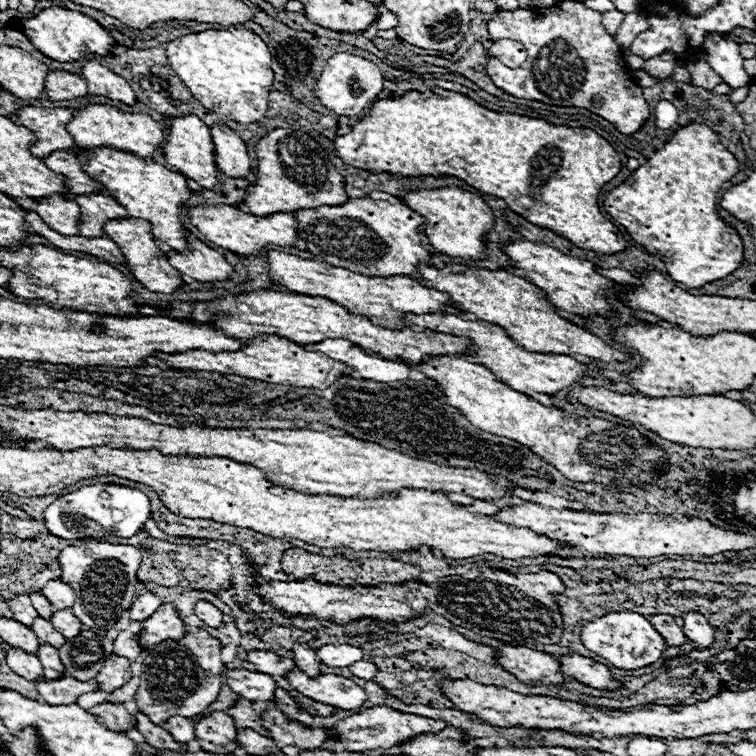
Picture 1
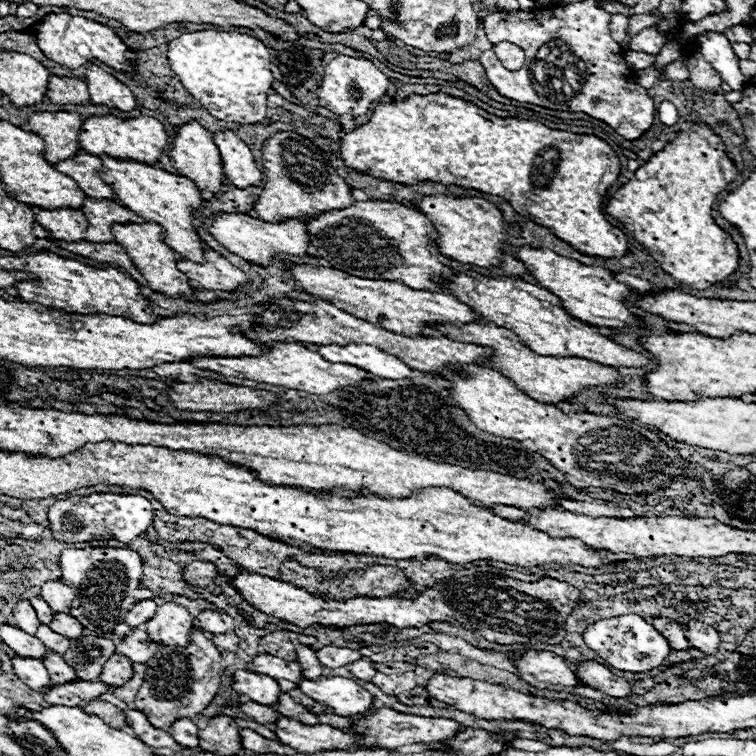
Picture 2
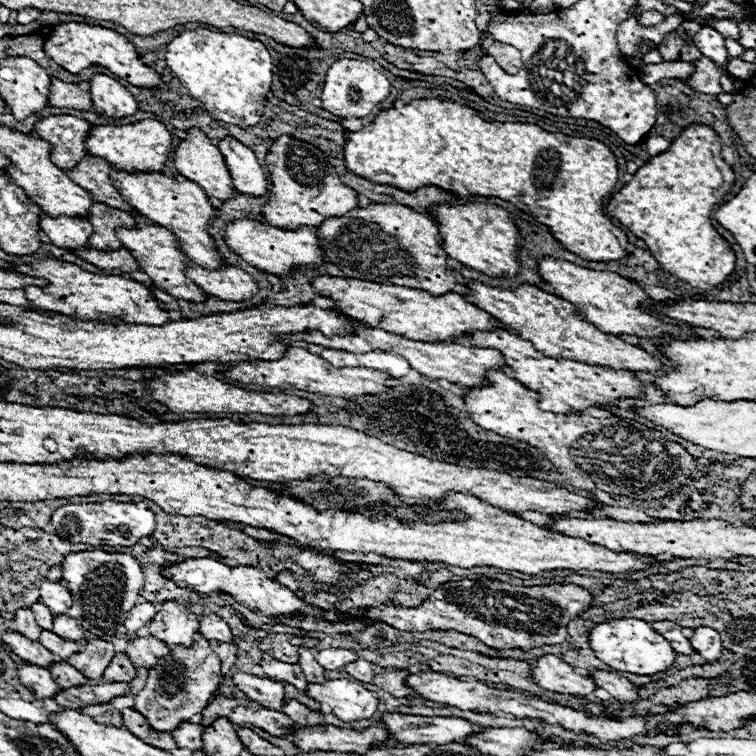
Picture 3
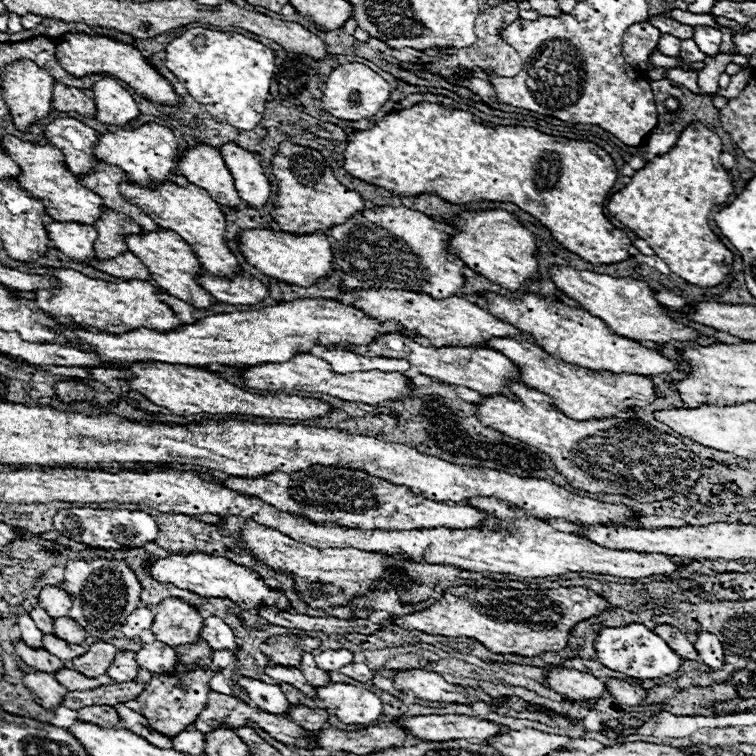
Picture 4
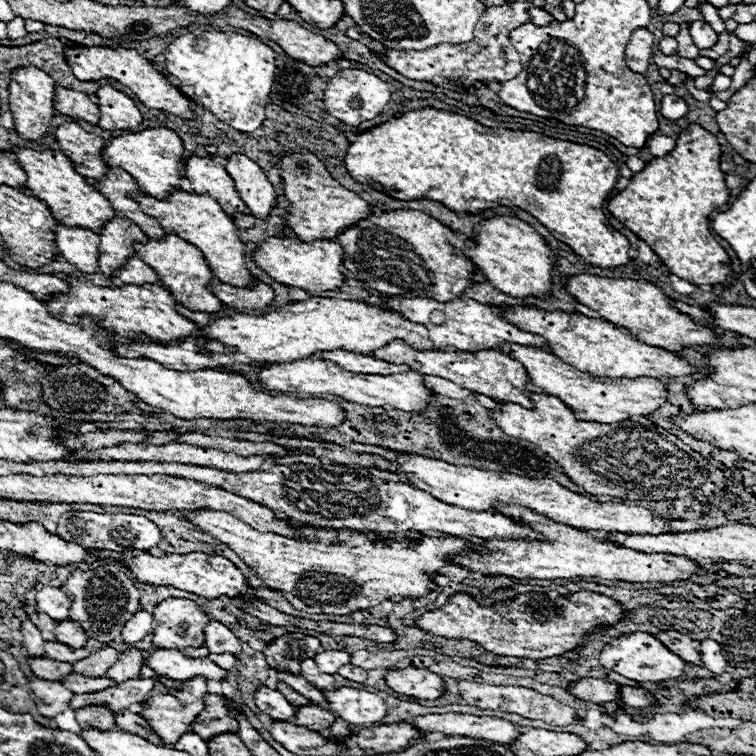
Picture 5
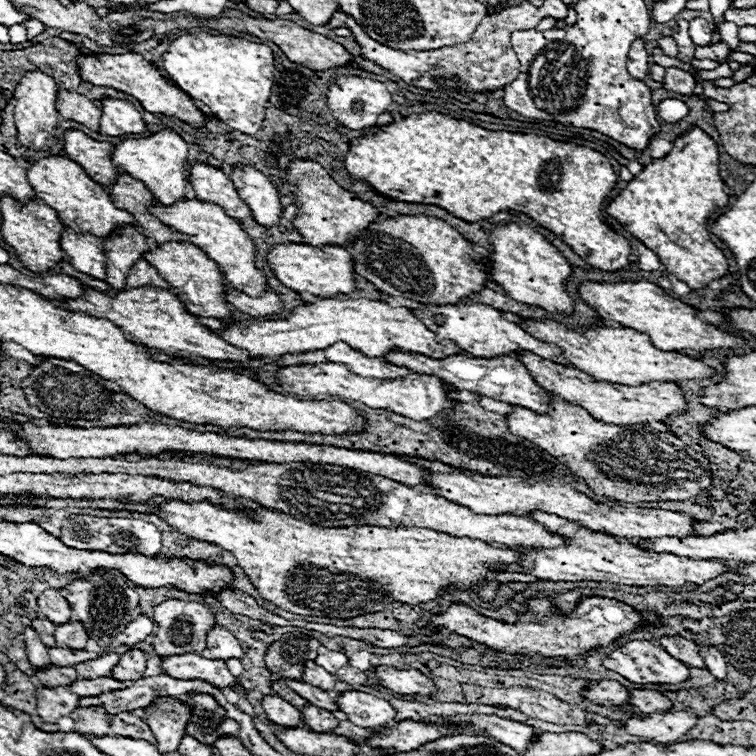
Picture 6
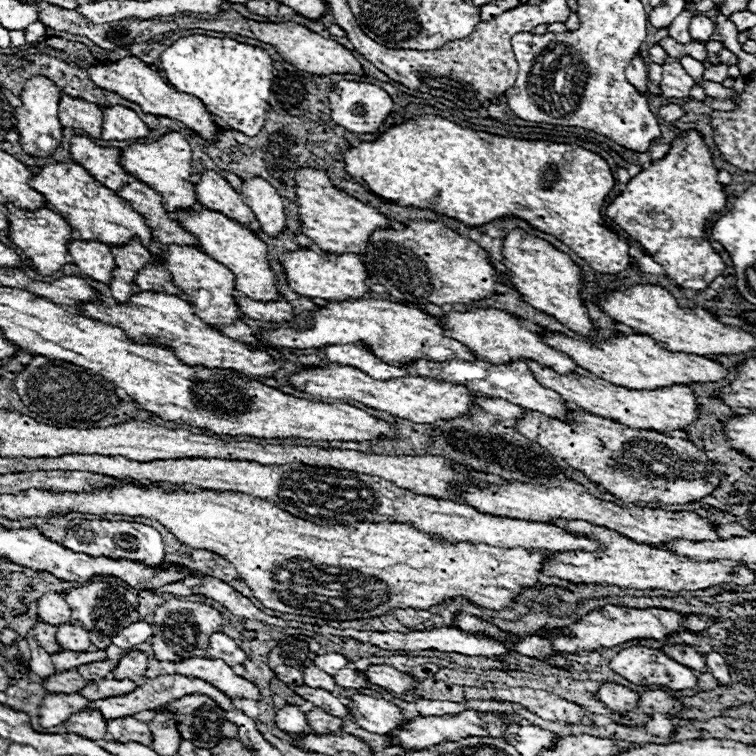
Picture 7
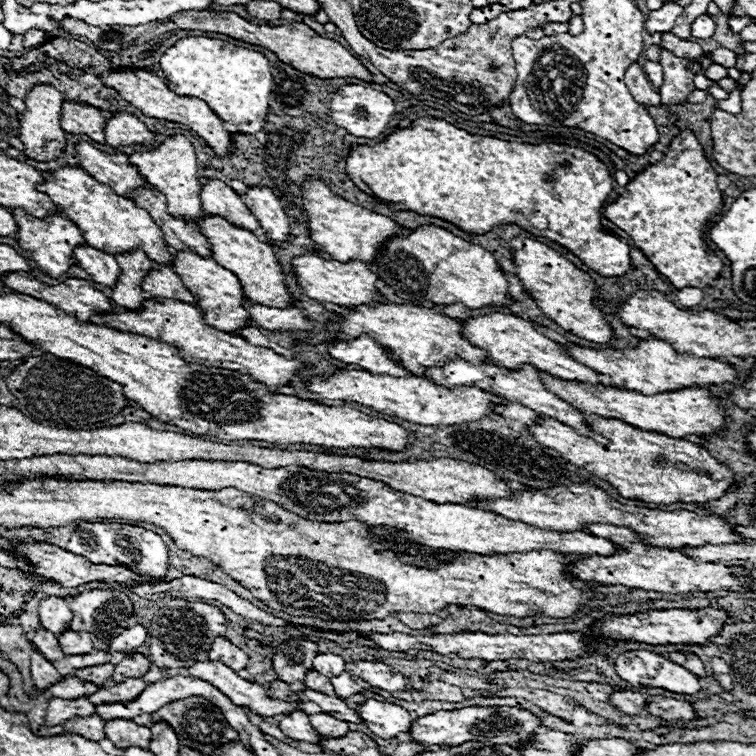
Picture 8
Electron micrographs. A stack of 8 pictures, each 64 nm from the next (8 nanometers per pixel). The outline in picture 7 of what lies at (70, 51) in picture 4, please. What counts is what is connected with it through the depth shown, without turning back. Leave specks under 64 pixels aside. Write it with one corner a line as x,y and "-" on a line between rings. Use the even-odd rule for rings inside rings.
126,56
122,60
116,62
104,62
104,64
96,64
88,68
88,78
106,90
112,90
116,94
120,94
122,98
140,104
140,108
146,114
154,114
154,116
166,116
172,120
180,120
184,122
188,128
196,130
204,140
214,140
216,138
216,122
212,120
210,112
204,108
204,104
200,104
200,100
196,100
194,96
188,96
184,92
174,90
156,68
152,68
150,64
142,62
136,56

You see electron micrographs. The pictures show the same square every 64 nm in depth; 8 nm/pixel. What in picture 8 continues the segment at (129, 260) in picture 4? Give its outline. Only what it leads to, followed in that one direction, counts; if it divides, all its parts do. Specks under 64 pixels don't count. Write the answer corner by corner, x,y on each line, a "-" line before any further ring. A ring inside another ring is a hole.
158,266
156,270
148,272
144,278
144,292
152,294
152,298
176,298
180,302
196,304
194,296
184,288
182,280
168,268
168,266

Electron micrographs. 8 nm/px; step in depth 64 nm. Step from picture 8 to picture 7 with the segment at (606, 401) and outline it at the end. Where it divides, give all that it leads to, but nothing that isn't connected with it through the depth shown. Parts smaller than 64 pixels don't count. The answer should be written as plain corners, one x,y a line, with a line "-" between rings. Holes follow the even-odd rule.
528,360
528,368
532,370
532,374
536,376
536,380
544,386
544,388
552,388
554,392
558,392
566,402
576,404
578,408
596,414
600,418
610,418
614,422
626,424
630,428
652,428
658,432
664,430
680,430
686,424
690,424
696,418
696,400
694,394
688,386
682,384
674,384
674,386
662,386
662,388
654,388
654,390
630,390
624,386
616,386
610,382
604,382
596,376
580,376
576,372
572,374
558,374
556,370
538,364
536,360

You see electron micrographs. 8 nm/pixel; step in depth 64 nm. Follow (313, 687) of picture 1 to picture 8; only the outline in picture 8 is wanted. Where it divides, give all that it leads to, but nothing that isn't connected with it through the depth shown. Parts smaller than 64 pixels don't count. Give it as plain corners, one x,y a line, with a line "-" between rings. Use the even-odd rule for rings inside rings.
368,698
354,706
358,716
362,718
364,726
376,734
378,738
396,738
400,734
410,732
412,718
410,714
390,702
378,702
374,698

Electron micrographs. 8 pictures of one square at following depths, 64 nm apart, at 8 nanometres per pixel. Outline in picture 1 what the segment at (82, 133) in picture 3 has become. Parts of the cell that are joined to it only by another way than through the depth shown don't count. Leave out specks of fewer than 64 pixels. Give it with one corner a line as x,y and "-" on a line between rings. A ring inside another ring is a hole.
22,106
16,114
12,114
12,120
26,126
34,136
36,142
30,146
30,152
36,158
48,156
52,150
70,150
74,146
74,138
66,132
66,122
72,118
72,112
68,108
38,108
38,106

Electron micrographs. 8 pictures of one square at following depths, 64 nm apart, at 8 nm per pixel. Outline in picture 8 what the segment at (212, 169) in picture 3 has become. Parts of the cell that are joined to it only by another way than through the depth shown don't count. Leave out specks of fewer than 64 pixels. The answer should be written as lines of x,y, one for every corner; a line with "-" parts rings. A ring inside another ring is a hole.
208,178
206,180
206,184
200,190
200,200
202,200
202,208
204,208
206,214
228,218
230,224
234,222
236,226
246,228
250,232
260,228
258,220
244,206
240,196
218,178

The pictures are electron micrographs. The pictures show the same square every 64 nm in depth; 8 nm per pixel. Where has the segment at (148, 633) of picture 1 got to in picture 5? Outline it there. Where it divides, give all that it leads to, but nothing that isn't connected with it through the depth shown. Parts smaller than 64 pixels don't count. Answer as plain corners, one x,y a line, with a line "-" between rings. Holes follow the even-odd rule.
168,598
156,606
154,620
154,646
184,650
204,644
204,628
210,618
192,600

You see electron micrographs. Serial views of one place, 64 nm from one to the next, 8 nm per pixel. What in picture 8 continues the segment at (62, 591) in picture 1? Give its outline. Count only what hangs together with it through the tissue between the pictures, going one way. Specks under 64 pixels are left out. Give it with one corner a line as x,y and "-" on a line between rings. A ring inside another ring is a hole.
48,596
40,600
38,616
40,616
40,624
58,636
60,632
64,632
64,628
70,628
72,610
64,598

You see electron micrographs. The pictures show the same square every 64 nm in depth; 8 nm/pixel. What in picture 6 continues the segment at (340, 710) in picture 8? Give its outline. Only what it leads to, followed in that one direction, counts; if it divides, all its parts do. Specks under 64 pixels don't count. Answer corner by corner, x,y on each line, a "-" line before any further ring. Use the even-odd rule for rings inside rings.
288,678
288,680
284,680
284,682
286,682
288,688
292,688
294,692
300,692
300,696
304,696
310,704
314,704
314,706
318,706
318,708
324,708
324,710
330,710
330,712
338,710
334,698
328,696
328,692
324,692
324,690
308,684
308,682
302,682
302,680
290,680
290,678

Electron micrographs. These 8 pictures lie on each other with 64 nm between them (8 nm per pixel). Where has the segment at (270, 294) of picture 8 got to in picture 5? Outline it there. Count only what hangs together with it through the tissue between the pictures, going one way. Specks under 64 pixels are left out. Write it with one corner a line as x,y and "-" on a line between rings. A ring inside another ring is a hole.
170,190
170,194
164,200
158,200
150,194
138,194
134,200
140,204
142,212
156,218
166,232
174,232
176,236
194,244
202,252
208,266
212,268
212,274
218,280
228,280
228,284
252,284
254,282
252,274
246,268
244,244
238,238
236,226
232,218
222,210
222,206
212,196
184,192
184,190

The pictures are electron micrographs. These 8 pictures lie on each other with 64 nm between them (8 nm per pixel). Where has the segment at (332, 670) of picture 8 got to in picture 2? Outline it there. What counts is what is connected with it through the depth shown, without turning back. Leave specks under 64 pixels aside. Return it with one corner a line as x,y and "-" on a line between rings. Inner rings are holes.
324,646
316,652
318,660
322,666
326,668
340,668
346,664
352,664
356,660
360,660
360,652
352,650
352,648
340,648
340,646

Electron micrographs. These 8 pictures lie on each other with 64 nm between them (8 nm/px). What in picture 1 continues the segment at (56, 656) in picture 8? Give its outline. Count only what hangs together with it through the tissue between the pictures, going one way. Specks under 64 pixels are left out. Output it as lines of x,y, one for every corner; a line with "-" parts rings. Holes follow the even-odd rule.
32,592
30,598
32,598
32,604
34,604
38,616
44,616
46,620
50,620
50,616
52,616
52,604
48,604
48,600
42,596
42,592

